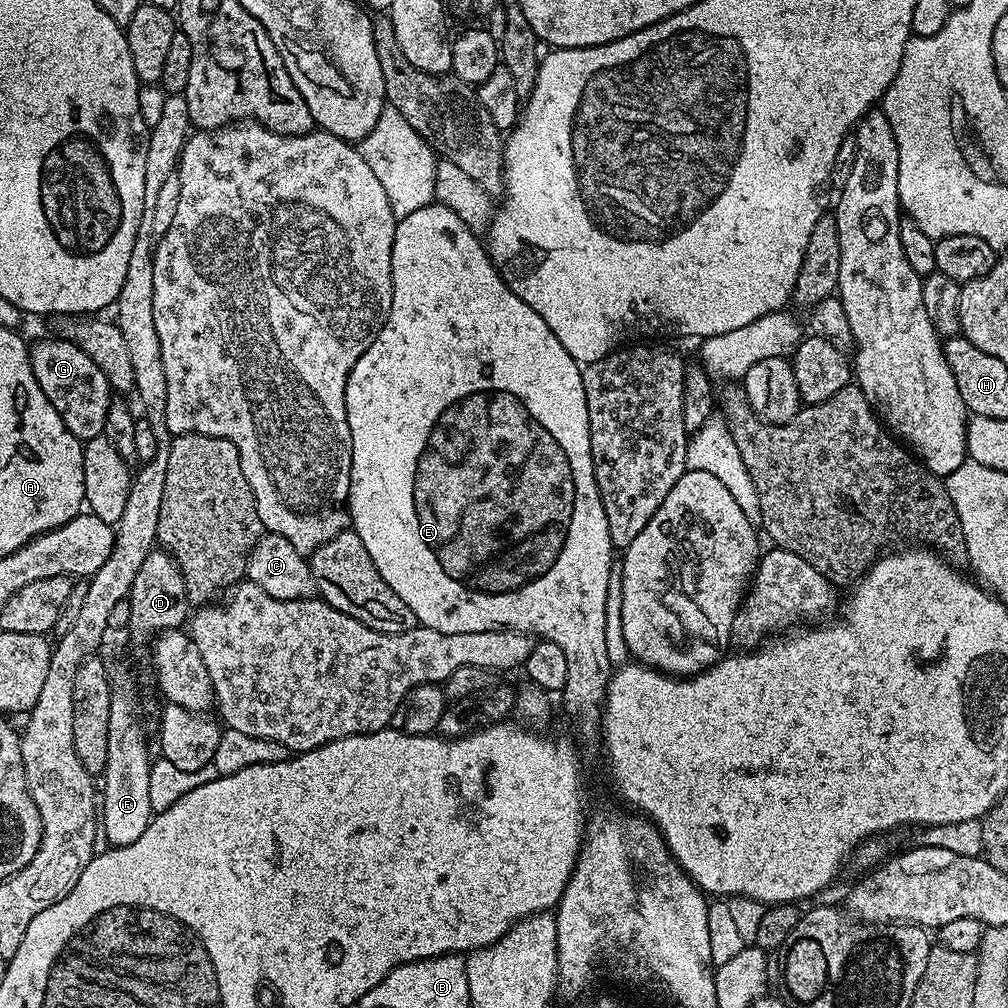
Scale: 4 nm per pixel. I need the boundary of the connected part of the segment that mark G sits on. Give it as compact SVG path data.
M63 338L40 340L28 349L30 366L42 394L50 398L50 406L58 410L62 422L81 440L87 442L96 436L103 436L106 426L106 410L110 410L114 390L109 386L106 374L76 344Z

